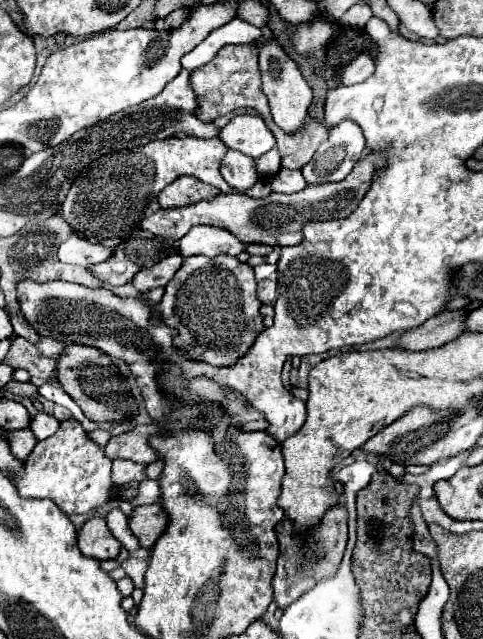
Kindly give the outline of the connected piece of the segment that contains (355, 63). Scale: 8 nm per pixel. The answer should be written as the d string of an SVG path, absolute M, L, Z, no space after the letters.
M360 54L358 58L354 58L348 66L342 68L342 74L340 74L340 82L344 86L352 86L352 84L358 84L358 82L364 82L370 74L372 74L372 58L368 54Z

